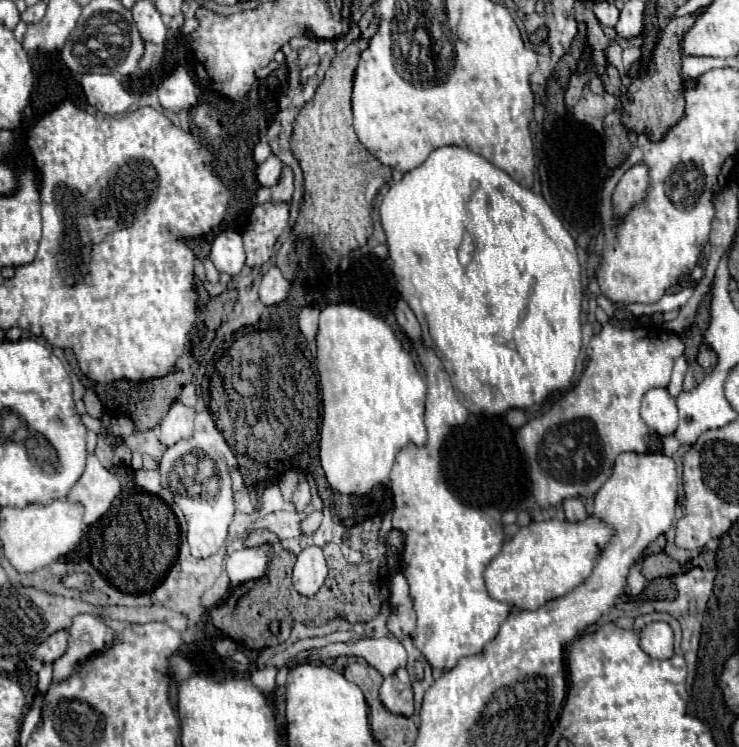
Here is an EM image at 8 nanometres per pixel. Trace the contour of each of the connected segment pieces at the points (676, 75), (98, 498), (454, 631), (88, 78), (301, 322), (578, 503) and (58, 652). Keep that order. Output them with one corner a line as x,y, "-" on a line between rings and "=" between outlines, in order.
704,8
696,10
690,16
672,18
658,40
658,46
654,50
654,58
648,66
648,72
630,82
628,92
626,92
628,102
624,104
624,124
632,132
636,132
636,134
646,132
652,140
658,140
668,132
670,126
674,126
682,118
682,114
684,114
684,80
682,80
680,70
682,70
684,54
680,52
680,40
682,40
682,34
688,32
688,28
692,28
694,20
702,12
704,12
=
88,454
88,464
80,480
68,492
68,502
78,502
84,506
84,522
92,524
104,516
120,494
120,480
114,472
106,470
96,454
=
422,340
412,342
420,364
428,376
426,400
426,446
408,446
396,456
390,490
394,496
392,524
406,534
402,572
408,578
410,594
418,614
414,644
432,668
450,670
464,656
482,652
500,624
510,614
510,606
492,600
484,586
484,568
500,552
504,532
496,508
470,508
452,496
440,474
440,446
450,428
464,424
468,410
458,402
450,376
442,362
=
84,74
80,84
88,104
96,106
102,114
122,114
134,104
134,96
128,94
112,74
=
304,306
298,312
298,326
302,330
302,334
306,336
306,340
312,340
318,332
318,310
312,306
=
580,498
564,500
564,514
566,514
568,522
580,522
580,520
586,520
586,516
588,516
=
60,630
60,632
52,634
48,640
42,642
42,644
36,648
34,656
40,658
42,662
54,662
54,660
58,660
66,650
68,650
68,632
66,632
66,630

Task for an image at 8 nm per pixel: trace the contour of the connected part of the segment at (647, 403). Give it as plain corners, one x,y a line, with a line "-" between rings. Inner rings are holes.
664,388
650,390
644,396
640,416
650,430
658,432
658,436
662,436
662,438
670,436
678,426
676,400

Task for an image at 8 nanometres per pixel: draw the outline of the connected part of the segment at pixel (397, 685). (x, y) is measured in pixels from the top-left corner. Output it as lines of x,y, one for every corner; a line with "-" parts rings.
398,668
392,676
384,678
380,686
380,702
388,708
388,712
398,716
414,714
412,696
412,680
406,668

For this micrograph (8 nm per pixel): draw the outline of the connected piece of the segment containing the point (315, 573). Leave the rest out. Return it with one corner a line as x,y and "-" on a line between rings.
312,546
298,554
298,560
292,572
292,584
296,592
300,592
302,596
314,596
324,584
326,574
328,574
328,568
326,568
322,548

